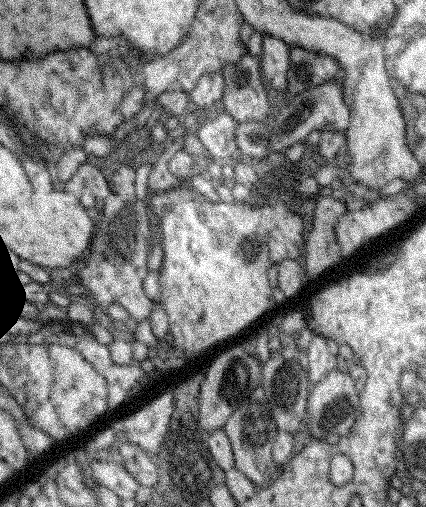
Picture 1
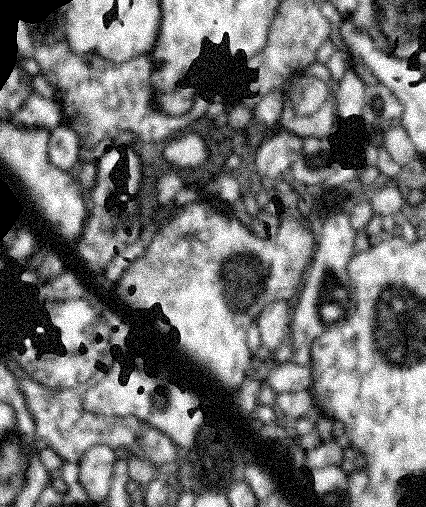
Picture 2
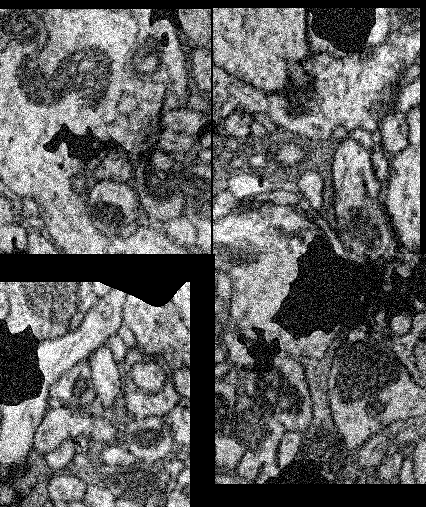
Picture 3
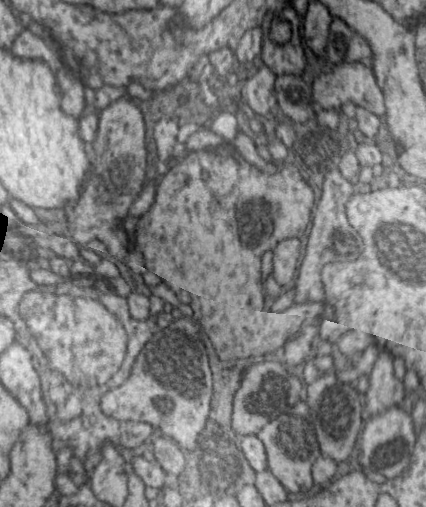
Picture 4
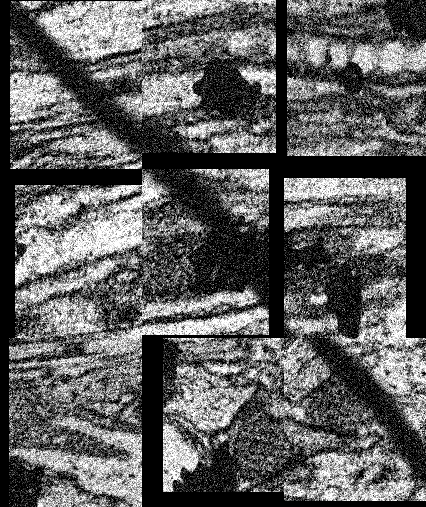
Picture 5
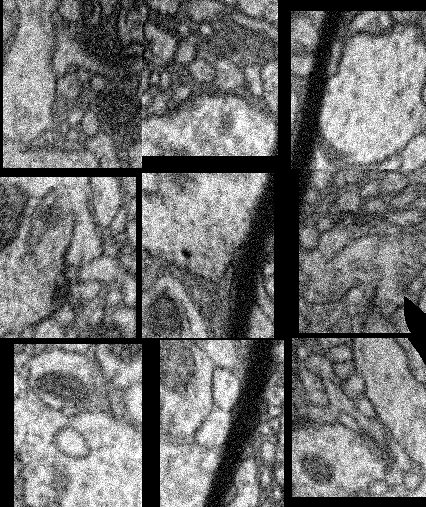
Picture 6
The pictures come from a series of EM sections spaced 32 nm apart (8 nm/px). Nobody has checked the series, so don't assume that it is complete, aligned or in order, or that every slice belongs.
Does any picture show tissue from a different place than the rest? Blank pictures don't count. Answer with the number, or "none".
5

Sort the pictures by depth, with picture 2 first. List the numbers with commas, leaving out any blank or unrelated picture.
2, 3, 4, 1, 6

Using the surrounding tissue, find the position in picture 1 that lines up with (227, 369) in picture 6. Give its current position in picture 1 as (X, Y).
(215, 429)

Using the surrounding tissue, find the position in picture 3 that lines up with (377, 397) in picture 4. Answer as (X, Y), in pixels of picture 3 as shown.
(121, 169)

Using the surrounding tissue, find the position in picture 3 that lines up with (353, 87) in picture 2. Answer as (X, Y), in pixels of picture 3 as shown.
(103, 369)

